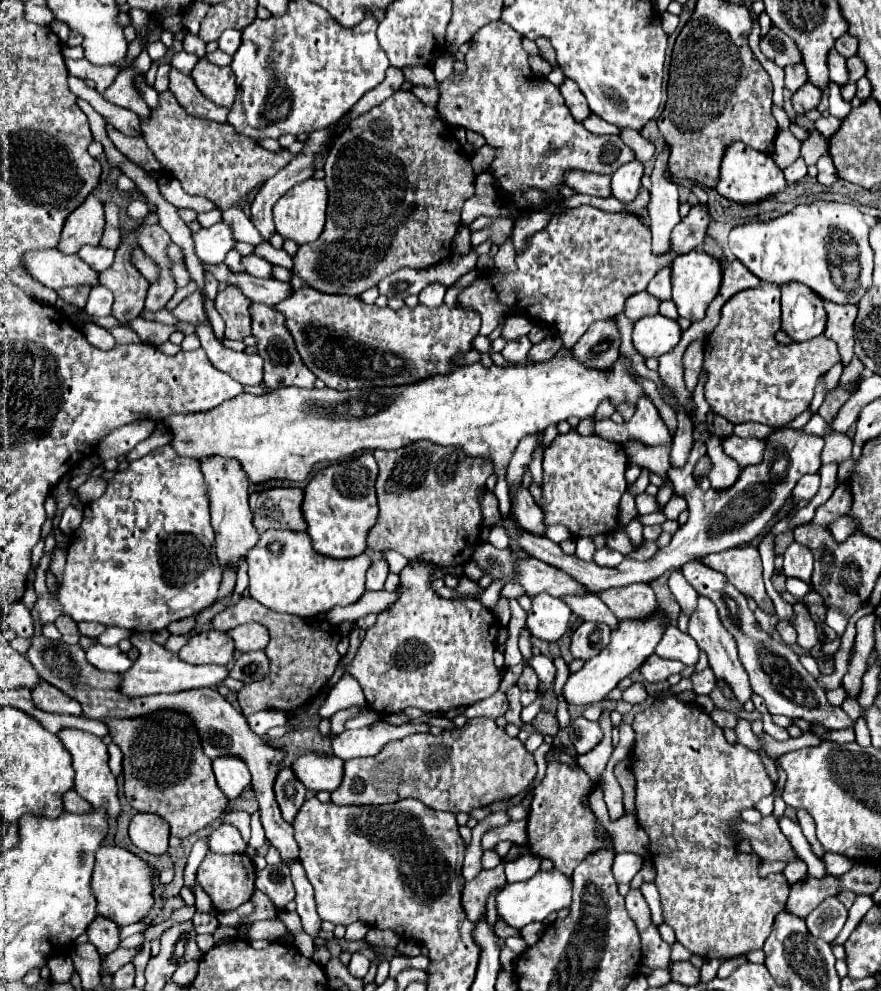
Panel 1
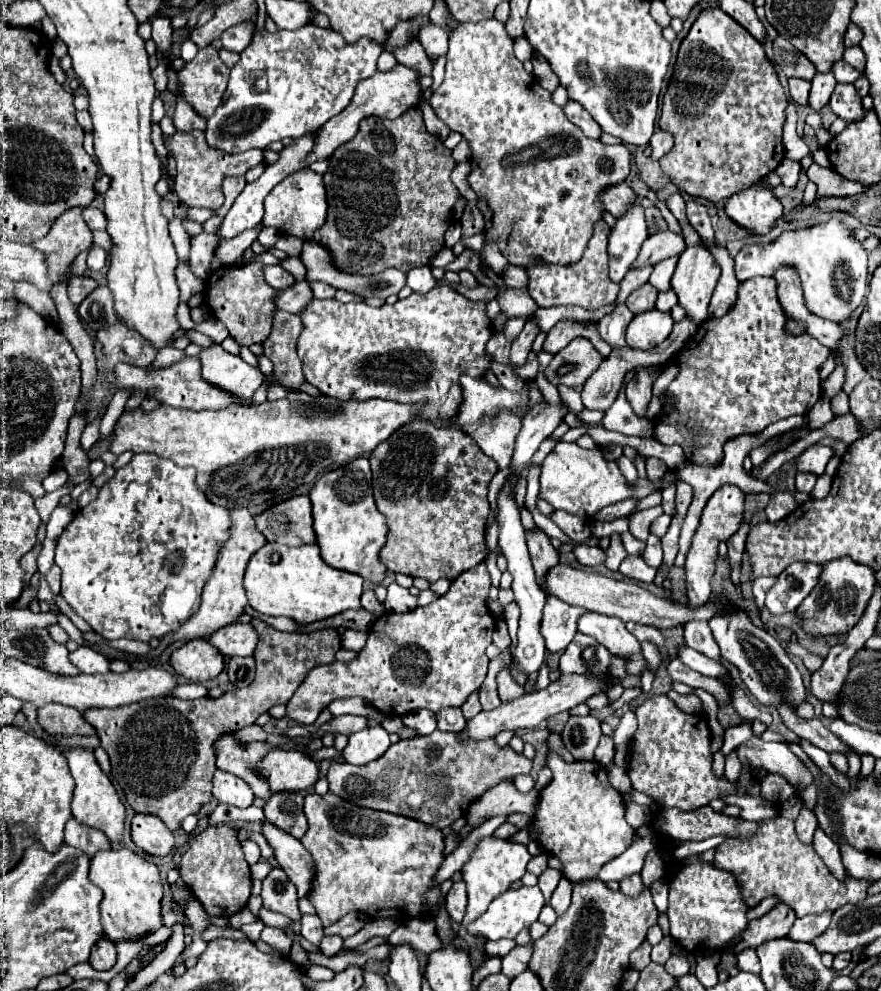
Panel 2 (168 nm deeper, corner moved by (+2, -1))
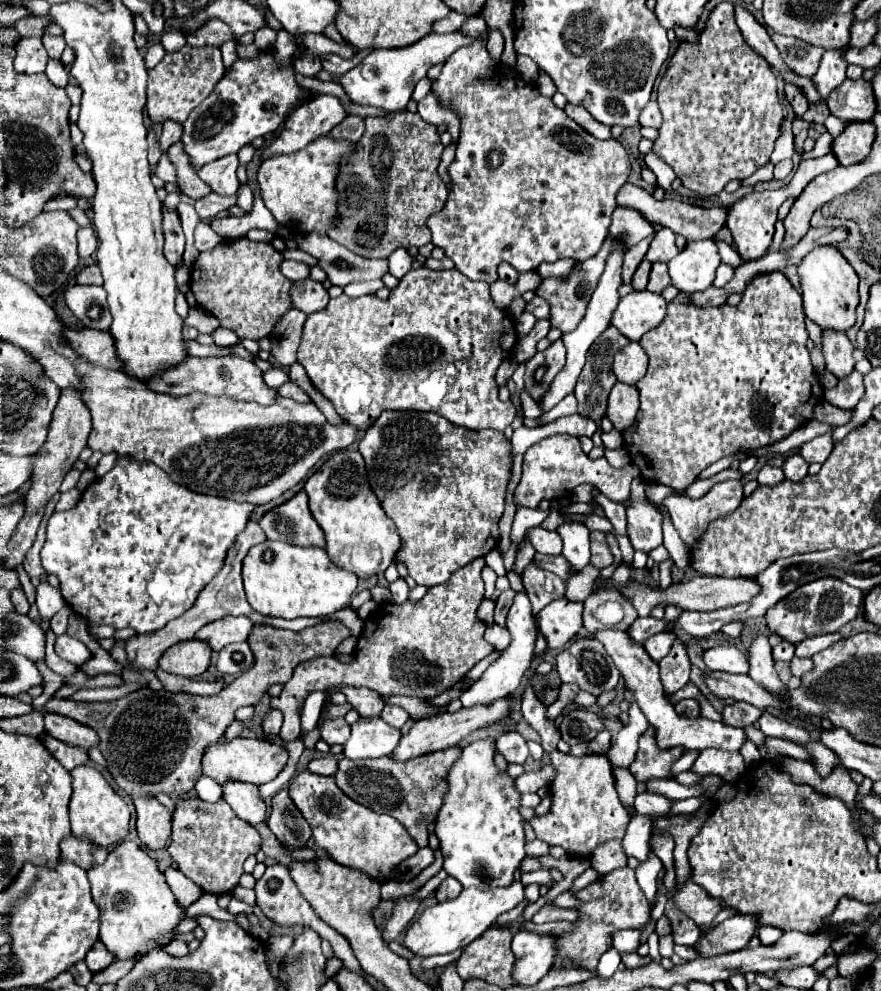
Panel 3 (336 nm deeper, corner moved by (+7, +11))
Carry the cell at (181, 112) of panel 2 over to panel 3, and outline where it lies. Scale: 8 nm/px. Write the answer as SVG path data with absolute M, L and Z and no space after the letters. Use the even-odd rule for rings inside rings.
M165 121L163 123L163 133L159 137L163 151L167 151L173 143L177 143L181 139L181 129L183 129L183 125L177 123L177 121Z

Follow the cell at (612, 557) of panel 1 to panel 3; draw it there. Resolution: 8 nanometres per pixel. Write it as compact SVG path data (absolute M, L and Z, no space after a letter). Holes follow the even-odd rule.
M563 523L557 533L563 539L563 557L573 569L581 571L590 562L590 530L583 523Z

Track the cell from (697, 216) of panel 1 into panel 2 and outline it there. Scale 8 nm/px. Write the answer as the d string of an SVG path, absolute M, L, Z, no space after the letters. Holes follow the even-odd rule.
M658 231L644 241L644 245L640 249L640 255L634 263L636 263L636 267L656 265L658 261L662 261L666 257L680 255L684 249L686 249L686 245L684 245L682 235L676 235L672 231Z

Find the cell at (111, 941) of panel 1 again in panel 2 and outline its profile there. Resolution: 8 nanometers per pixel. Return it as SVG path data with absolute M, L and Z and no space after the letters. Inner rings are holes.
M100 939L94 949L92 949L92 955L90 955L90 961L88 961L96 971L108 971L116 965L116 947L110 945L110 941L106 939Z

